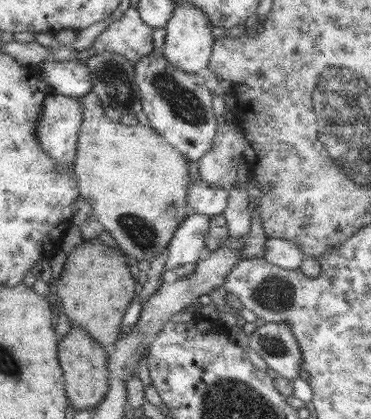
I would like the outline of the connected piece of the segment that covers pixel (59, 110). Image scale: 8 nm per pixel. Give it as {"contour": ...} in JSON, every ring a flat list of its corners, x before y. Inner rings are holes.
{"contour":[[50,95,37,123,37,136,45,152,60,165,73,167,78,156,78,140,84,108,78,98]]}

